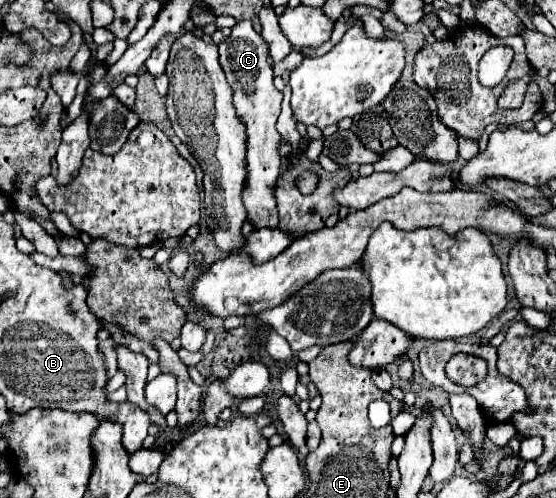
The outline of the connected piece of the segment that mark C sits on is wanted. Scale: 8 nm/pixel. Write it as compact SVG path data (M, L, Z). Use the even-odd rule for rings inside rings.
M241 20L231 30L231 36L227 36L219 44L219 62L223 66L227 82L233 88L233 102L237 114L247 124L247 134L249 134L249 146L247 146L249 182L245 188L245 208L249 210L249 222L255 224L255 228L265 228L265 226L277 228L279 216L273 198L273 182L277 180L277 174L281 174L283 160L279 156L281 134L275 130L275 122L281 110L283 94L273 86L269 46L263 40L263 36L253 30L251 22Z

